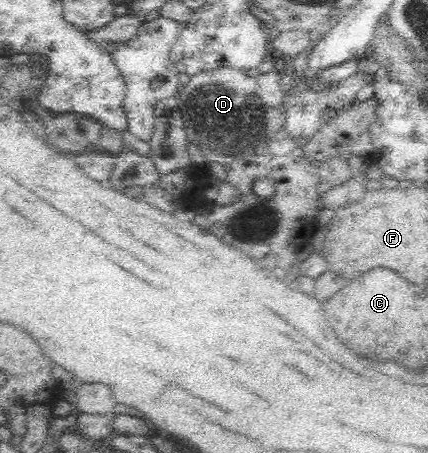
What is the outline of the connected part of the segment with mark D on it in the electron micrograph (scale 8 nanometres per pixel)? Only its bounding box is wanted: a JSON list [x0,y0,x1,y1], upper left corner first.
[176,67,283,166]

